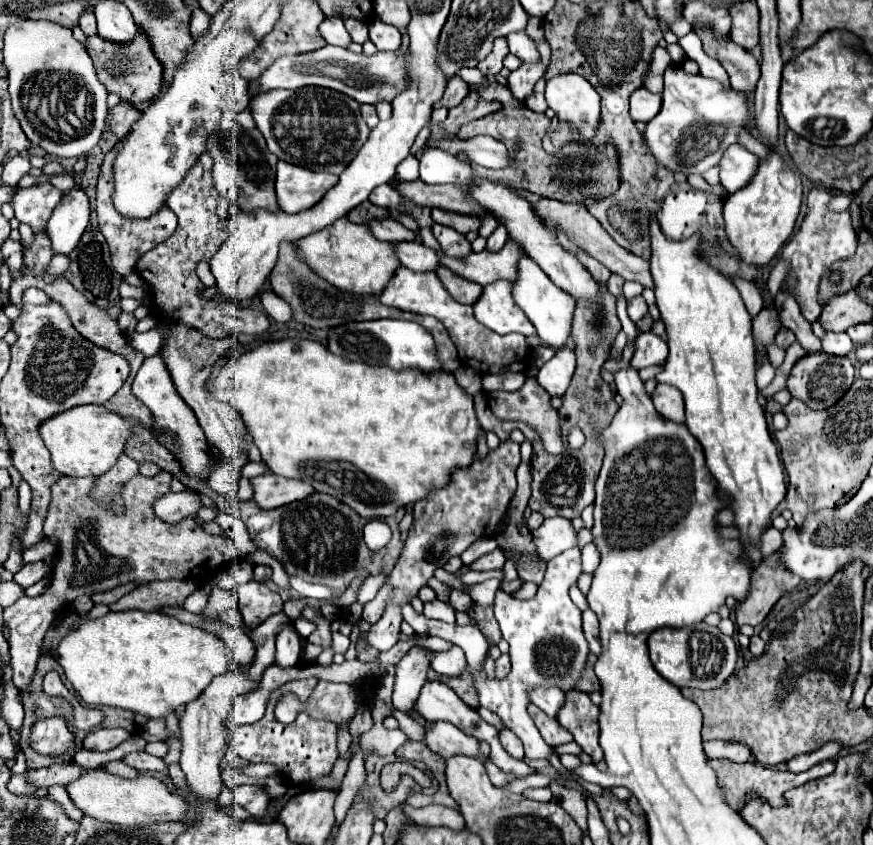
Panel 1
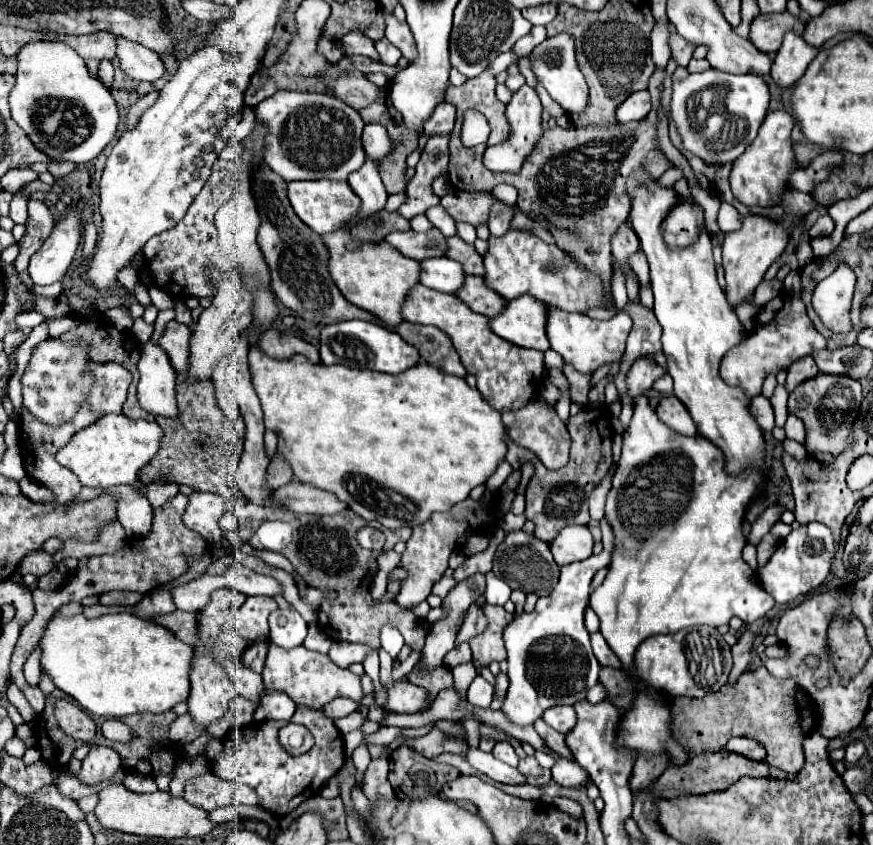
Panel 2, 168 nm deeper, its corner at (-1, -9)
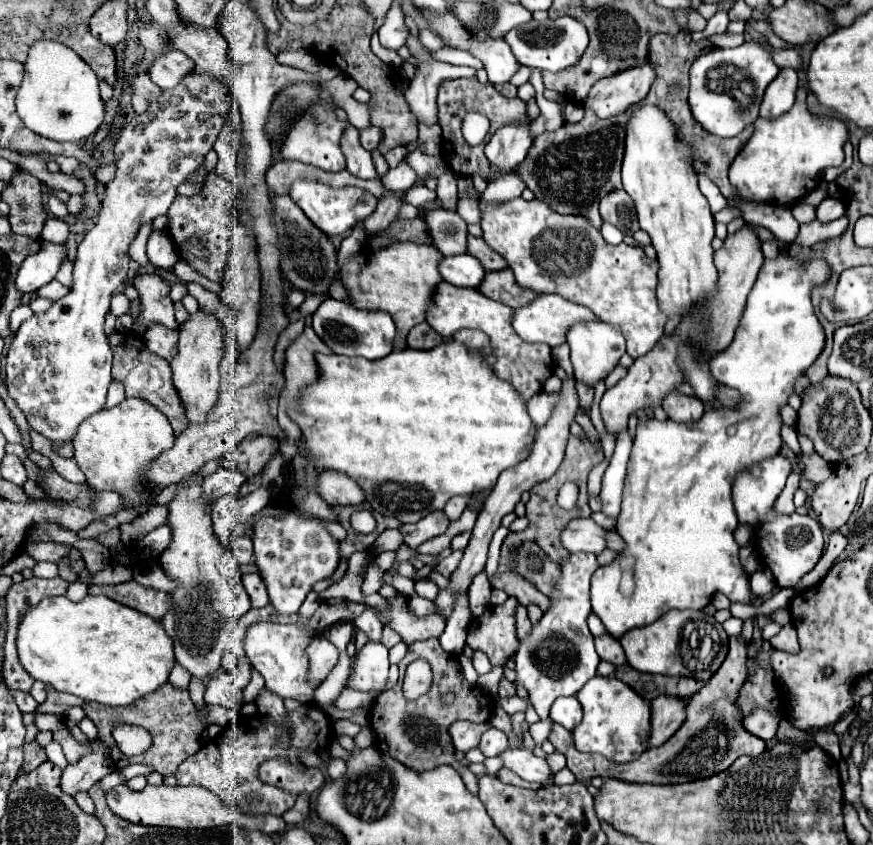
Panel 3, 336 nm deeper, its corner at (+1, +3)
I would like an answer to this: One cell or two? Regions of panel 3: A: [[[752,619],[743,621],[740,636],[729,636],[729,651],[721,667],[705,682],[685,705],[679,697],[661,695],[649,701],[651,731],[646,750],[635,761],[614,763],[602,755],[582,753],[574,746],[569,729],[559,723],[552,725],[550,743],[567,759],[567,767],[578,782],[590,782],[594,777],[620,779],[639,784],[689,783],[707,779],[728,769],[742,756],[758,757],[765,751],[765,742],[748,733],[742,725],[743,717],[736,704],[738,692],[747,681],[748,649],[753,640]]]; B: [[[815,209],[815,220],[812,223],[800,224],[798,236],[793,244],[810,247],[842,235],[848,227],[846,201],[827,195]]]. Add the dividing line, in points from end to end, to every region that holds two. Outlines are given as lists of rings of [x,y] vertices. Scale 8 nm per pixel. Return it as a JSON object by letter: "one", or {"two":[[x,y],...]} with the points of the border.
{"A":{"two":[[686,705],[685,716],[681,725],[662,744],[646,749]]},"B":{"two":[[845,213],[825,223],[815,220]]}}

